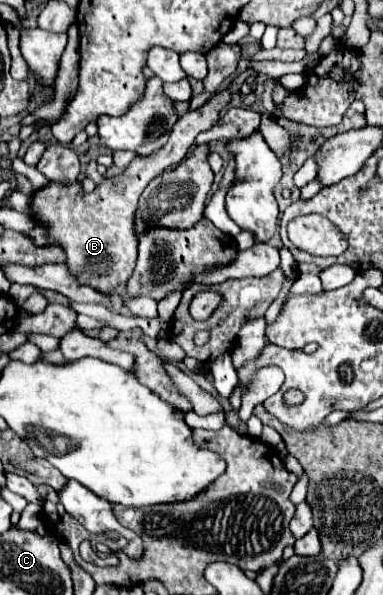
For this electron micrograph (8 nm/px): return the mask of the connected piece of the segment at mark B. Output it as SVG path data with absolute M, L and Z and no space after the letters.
M224 89L216 93L210 101L206 101L200 109L188 111L178 119L170 133L170 141L152 155L134 157L134 161L126 167L126 171L116 177L104 179L92 193L82 191L82 183L74 181L72 185L50 183L48 187L34 193L34 221L48 227L48 233L64 247L66 265L84 285L90 285L96 291L114 291L122 283L130 279L136 263L138 239L134 233L134 211L138 205L138 197L146 189L146 185L166 171L172 165L178 165L188 149L194 145L198 133L208 131L218 123L218 115L232 101L232 91Z

